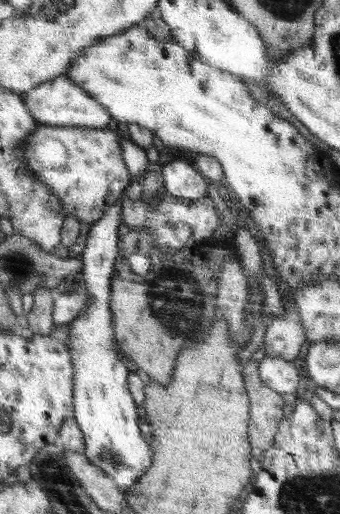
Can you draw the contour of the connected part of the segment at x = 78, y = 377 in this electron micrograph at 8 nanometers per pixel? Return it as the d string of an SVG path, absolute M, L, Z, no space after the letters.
M123 200L112 205L100 220L95 221L88 233L83 268L76 281L84 284L91 293L91 303L72 323L68 323L69 337L66 349L70 350L74 368L74 418L85 439L85 457L106 476L112 478L118 490L128 492L146 474L153 464L152 446L148 445L138 429L136 403L129 389L131 372L116 346L113 312L111 310L112 279L116 271L118 226L121 224Z

